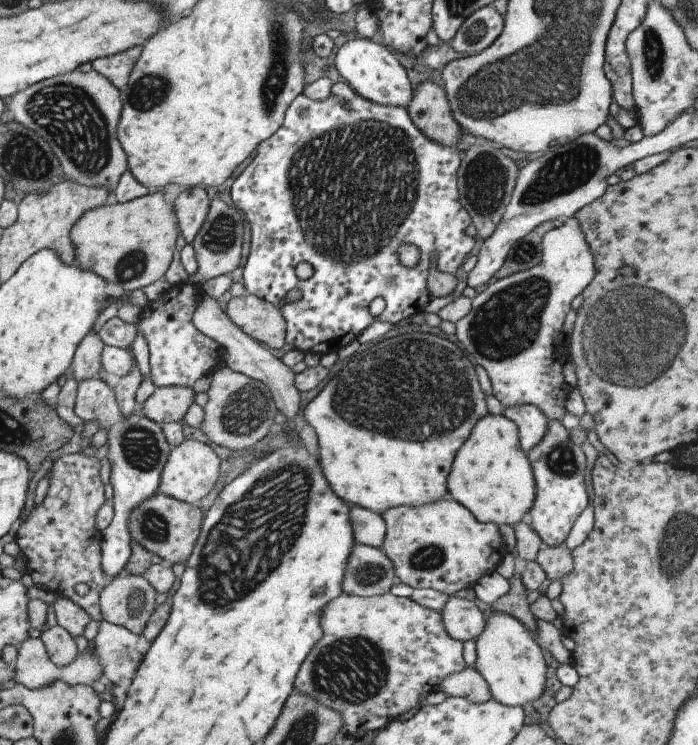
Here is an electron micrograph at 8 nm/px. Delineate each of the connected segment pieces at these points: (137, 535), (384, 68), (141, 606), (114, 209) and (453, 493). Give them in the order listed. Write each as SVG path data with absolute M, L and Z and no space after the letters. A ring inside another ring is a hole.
M155 492L151 498L147 498L145 502L139 502L139 506L131 510L127 528L129 528L131 541L156 554L164 563L172 565L183 563L190 555L203 517L204 514L201 514L199 508Z
M357 37L345 42L335 52L334 67L337 74L359 98L379 106L392 106L406 109L413 98L413 88L407 78L405 69L398 58L386 46L379 44L374 38Z
M125 572L110 580L99 594L101 619L140 635L155 610L155 591L143 576Z
M161 191L147 193L141 198L135 198L125 204L111 204L87 210L71 227L70 238L75 248L75 262L84 271L95 272L105 282L117 284L125 292L126 296L135 290L139 290L152 282L155 282L163 271L167 270L175 251L175 238L179 234L175 212L171 208L171 202L163 198Z
M485 414L457 449L446 480L449 497L471 512L477 522L513 526L531 508L535 482L526 453L519 448L515 422L503 414Z

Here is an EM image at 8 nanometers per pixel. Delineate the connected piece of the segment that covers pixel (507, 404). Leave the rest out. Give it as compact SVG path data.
M571 217L568 219L563 219L563 224L559 228L549 229L543 238L541 239L541 260L539 264L532 266L530 269L520 271L502 279L496 279L495 282L488 282L488 286L485 286L484 290L477 293L475 297L471 300L471 308L457 322L455 322L455 338L459 340L462 348L470 358L470 361L475 365L479 364L483 370L487 373L491 385L491 394L503 405L503 408L513 408L513 406L535 406L544 415L547 420L553 420L553 422L561 422L563 414L565 414L565 402L567 400L567 393L570 386L564 381L563 375L561 375L562 361L565 359L563 354L563 343L565 338L562 335L562 326L566 314L571 310L571 301L577 294L581 294L587 284L593 280L595 276L595 268L593 268L593 259L591 256L591 251L585 238L583 238L583 232L577 224L577 220Z

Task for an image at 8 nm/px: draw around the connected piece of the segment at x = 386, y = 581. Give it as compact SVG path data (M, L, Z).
M352 543L345 564L341 592L373 597L389 592L396 582L391 561L378 548Z

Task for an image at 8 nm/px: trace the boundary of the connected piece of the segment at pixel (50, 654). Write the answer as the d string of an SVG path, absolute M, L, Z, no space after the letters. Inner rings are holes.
M55 625L40 632L38 639L43 643L47 658L55 666L67 666L77 656L75 640L64 628Z

